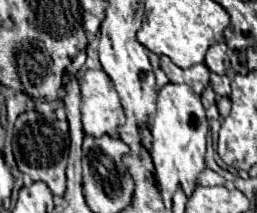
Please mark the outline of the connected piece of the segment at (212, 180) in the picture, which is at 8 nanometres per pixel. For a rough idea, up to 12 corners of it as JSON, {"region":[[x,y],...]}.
{"region":[[211,169],[199,175],[205,187],[227,185],[221,175]]}

